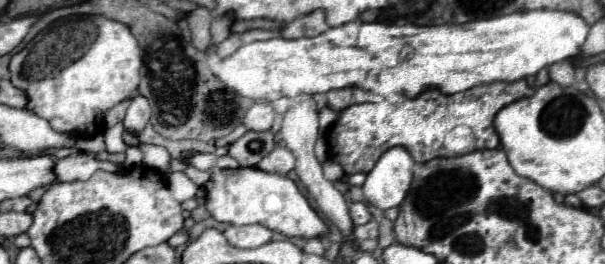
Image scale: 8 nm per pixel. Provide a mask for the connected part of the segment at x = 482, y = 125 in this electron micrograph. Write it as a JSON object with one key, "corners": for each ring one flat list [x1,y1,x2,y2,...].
{"corners":[[522,79,516,83,478,85,474,89,468,89,466,93,454,95,442,95,440,91,430,89,422,93,418,99,404,101,400,93,383,95,383,100,380,101,378,95,356,87,314,93,310,96,316,102,318,111,324,107,334,109,337,114,342,111,338,115,338,121,328,131,328,139,336,151,336,161,344,167,346,175,352,175,352,173,368,173,374,167,374,161,378,161,378,157,386,153,386,149,392,149,394,145,402,145,404,149,408,149,408,153,414,157,416,163,426,163,436,157,450,157,450,151,446,149,446,137,458,125,472,127,472,151,496,149,498,147,498,133,494,129,496,113,502,107,530,95,534,95,534,89,528,87,528,83]]}

